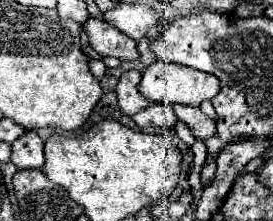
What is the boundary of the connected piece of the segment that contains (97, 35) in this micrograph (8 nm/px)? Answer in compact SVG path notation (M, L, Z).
M89 17L83 23L83 29L87 31L89 45L103 57L119 57L123 61L139 61L137 43L129 37L123 37L115 27L107 25L103 19Z

